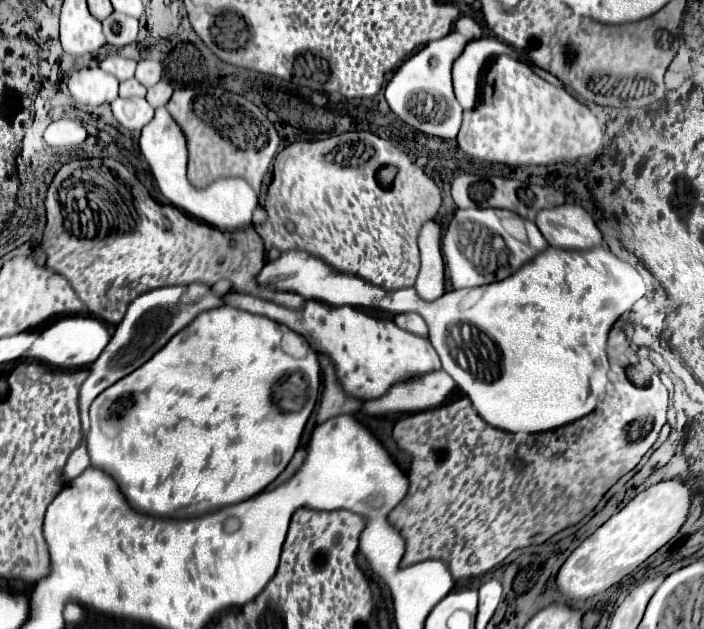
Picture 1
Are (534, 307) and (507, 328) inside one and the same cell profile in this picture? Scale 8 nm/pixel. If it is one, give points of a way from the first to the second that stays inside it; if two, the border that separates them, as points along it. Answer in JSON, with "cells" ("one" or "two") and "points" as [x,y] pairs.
{"cells":"one","points":[[524,323]]}

